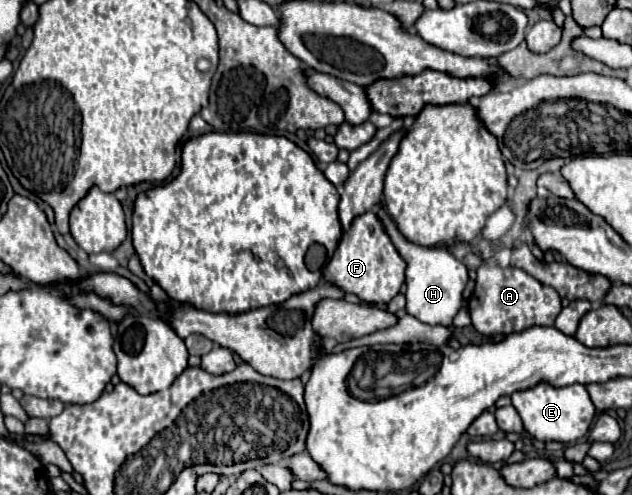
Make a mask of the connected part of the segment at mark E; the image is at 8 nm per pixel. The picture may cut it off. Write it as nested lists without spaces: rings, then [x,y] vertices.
[[[538,383],[528,391],[514,391],[512,405],[518,411],[524,429],[532,437],[540,441],[560,441],[566,445],[588,435],[592,419],[596,415],[596,407],[590,401],[586,387],[580,383],[574,383],[572,387],[552,387],[550,383]]]

